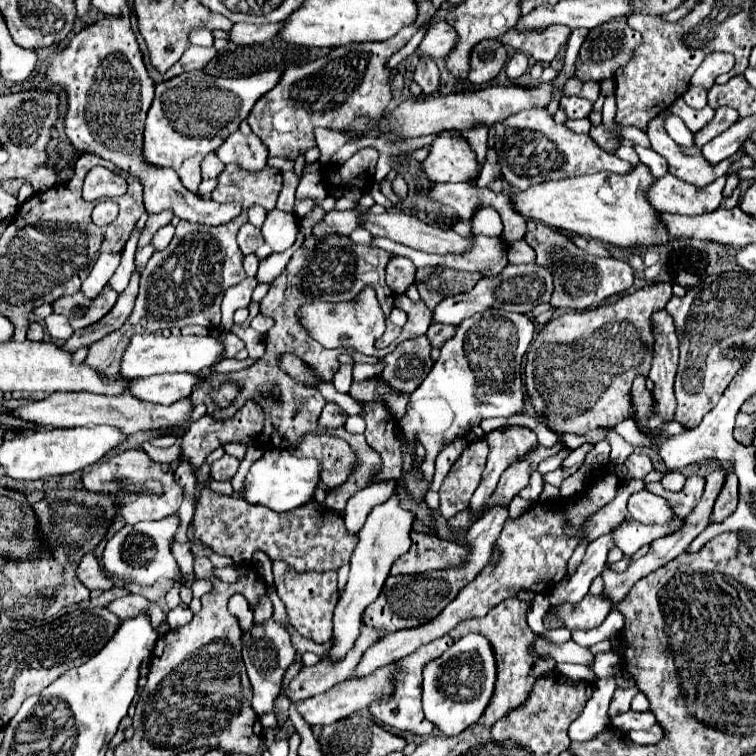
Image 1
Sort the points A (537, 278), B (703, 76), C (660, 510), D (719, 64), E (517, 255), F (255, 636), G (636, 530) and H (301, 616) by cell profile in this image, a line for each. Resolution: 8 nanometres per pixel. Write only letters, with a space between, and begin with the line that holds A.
A
B D
C
E
F
G
H

